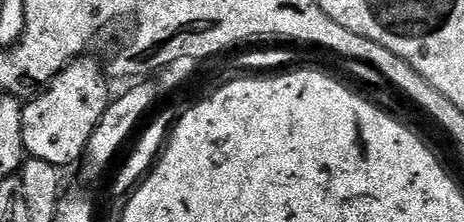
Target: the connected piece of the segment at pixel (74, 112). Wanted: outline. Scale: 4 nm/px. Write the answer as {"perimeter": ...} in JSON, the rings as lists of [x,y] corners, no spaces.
{"perimeter":[[[82,56],[60,70],[52,82],[21,108],[23,144],[30,158],[47,160],[59,168],[73,166],[85,157],[85,149],[111,101],[106,71],[93,56]]]}

